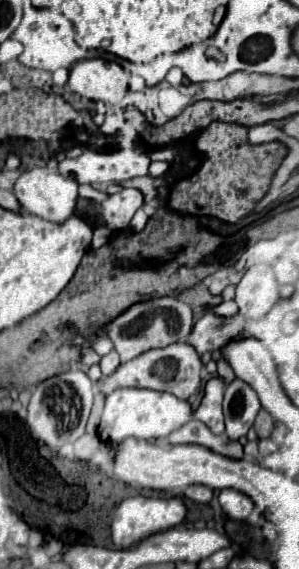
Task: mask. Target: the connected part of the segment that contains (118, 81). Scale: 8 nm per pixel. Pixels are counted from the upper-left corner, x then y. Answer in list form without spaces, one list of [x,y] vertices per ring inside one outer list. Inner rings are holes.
[[[87,59],[71,67],[67,85],[71,91],[91,101],[117,105],[129,89],[129,79],[121,65],[105,63],[103,59]]]

